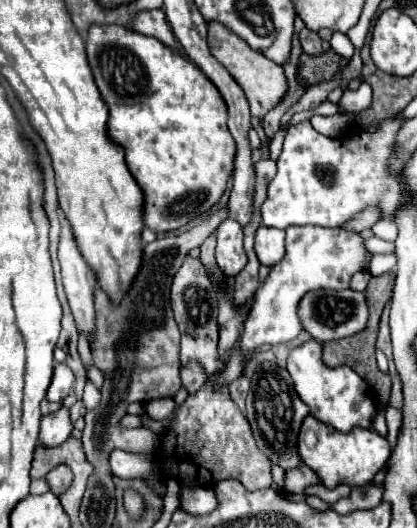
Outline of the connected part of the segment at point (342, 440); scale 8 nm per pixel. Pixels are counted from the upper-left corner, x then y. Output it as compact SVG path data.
M309 414L297 436L297 454L301 462L319 476L319 482L325 488L335 488L339 484L361 486L371 482L389 460L389 444L375 430L353 428L351 432L339 432L323 422L317 422L317 418Z

